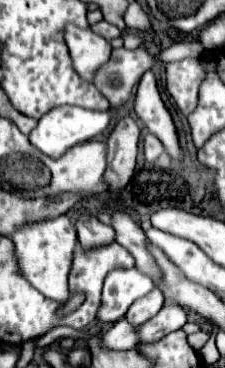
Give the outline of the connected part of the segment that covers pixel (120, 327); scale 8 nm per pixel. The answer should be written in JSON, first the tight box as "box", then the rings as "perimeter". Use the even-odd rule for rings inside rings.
{"box":[103,318,139,350],"perimeter":[[[123,318],[115,322],[115,326],[107,334],[103,334],[103,342],[111,350],[131,350],[139,342],[137,326],[133,326],[131,322]]]}

